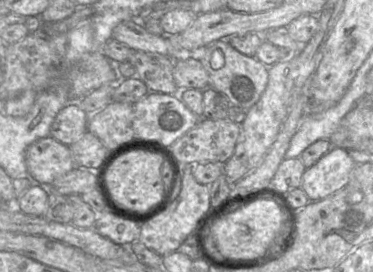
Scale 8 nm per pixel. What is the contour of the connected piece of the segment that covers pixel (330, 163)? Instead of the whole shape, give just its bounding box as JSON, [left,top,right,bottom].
[300,146,356,201]

